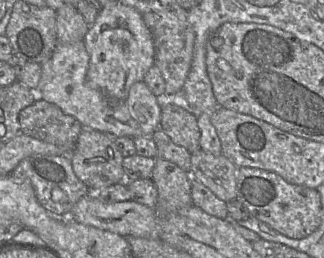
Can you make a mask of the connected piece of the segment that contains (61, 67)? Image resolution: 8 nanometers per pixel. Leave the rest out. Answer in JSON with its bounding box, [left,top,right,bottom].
[36,41,166,138]

